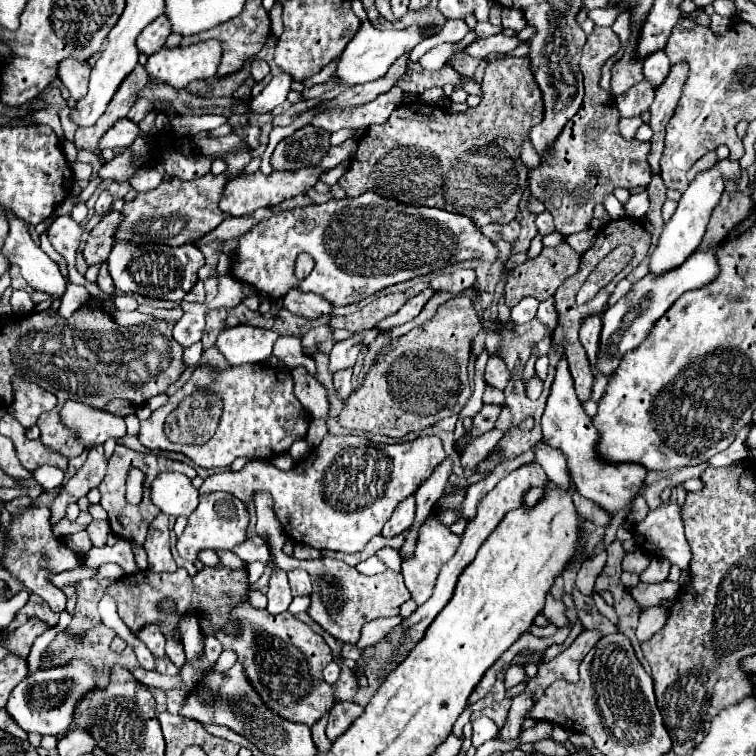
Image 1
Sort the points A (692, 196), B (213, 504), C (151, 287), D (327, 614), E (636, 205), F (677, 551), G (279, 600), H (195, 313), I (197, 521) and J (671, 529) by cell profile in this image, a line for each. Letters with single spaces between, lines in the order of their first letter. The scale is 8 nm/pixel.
A
B I
C
D
E
F J
G
H

